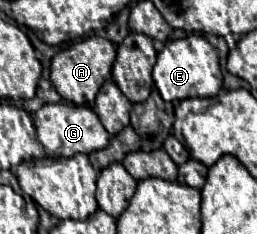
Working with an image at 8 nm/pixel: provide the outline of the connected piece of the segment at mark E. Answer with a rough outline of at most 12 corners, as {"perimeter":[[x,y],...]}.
{"perimeter":[[198,34],[168,42],[152,78],[166,102],[222,88],[216,48]]}

